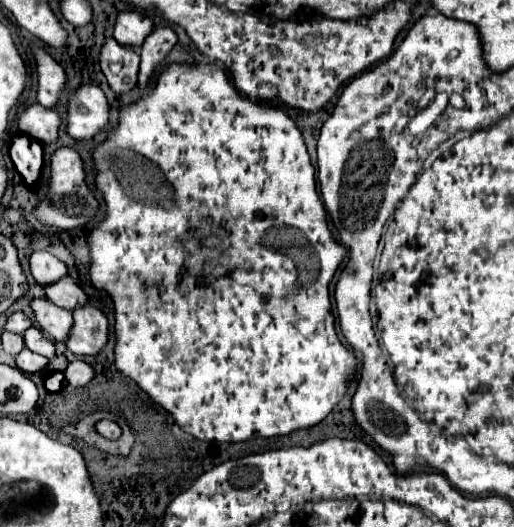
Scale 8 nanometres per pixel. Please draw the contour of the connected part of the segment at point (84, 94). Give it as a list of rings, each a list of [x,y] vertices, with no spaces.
[[[81,85],[67,105],[65,131],[73,139],[95,137],[109,121],[109,103],[95,85]]]

